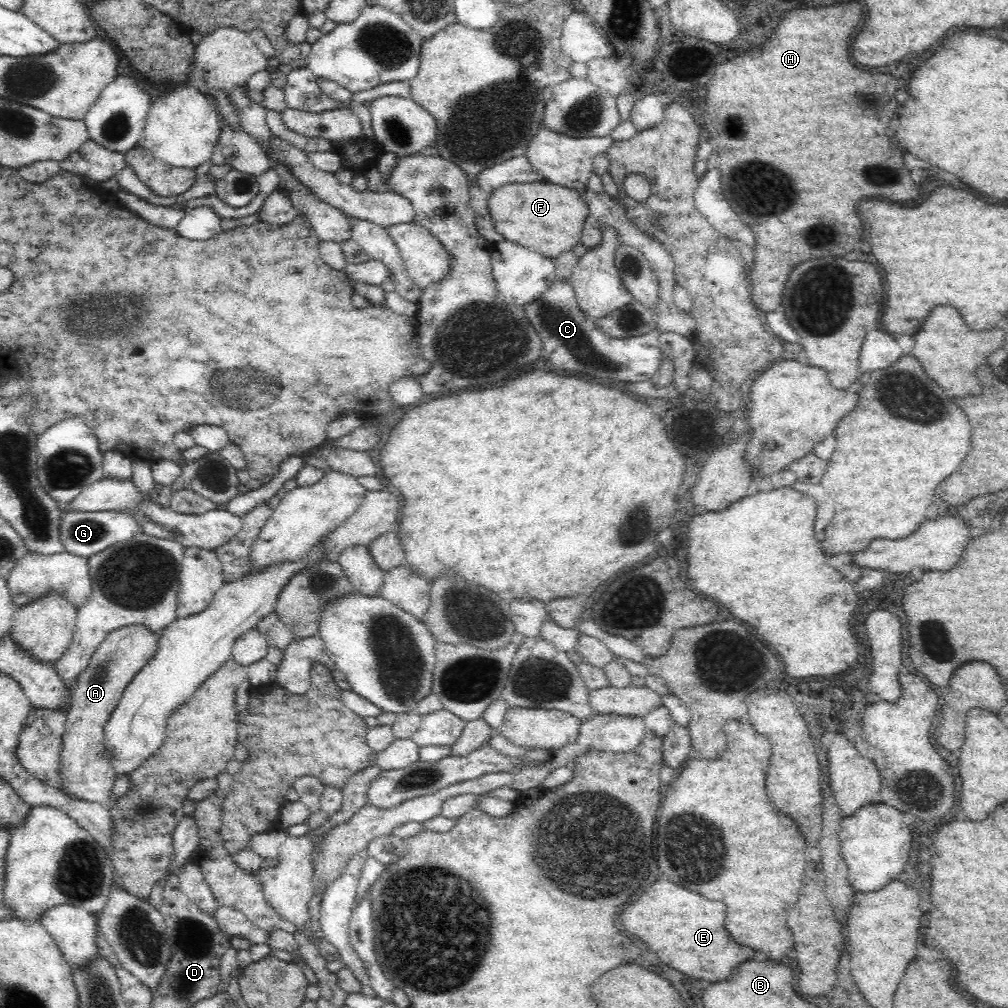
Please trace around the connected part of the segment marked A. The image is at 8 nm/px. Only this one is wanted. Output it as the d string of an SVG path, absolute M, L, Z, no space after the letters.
M145 624L118 626L94 648L86 668L74 678L70 688L74 704L67 714L61 754L63 786L75 798L109 807L118 800L111 795L117 775L105 750L108 741L103 727L120 704L125 688L134 675L156 654L158 639L164 629L150 630Z

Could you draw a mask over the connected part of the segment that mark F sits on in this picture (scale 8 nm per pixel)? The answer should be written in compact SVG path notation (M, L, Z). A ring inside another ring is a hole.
M538 180L526 184L508 183L491 192L488 208L496 231L510 242L518 242L544 257L555 259L581 243L582 230L589 218L586 201L579 190Z

